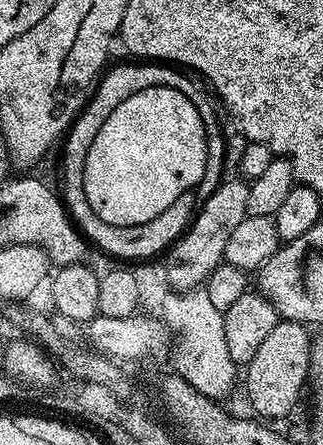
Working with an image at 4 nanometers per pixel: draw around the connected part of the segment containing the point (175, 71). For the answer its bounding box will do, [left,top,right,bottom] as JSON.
[73,61,225,196]

